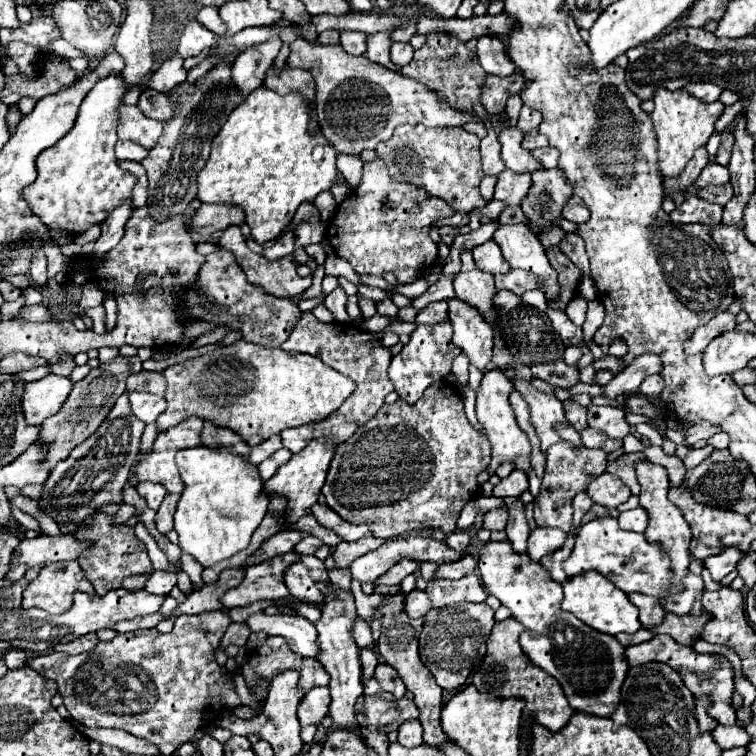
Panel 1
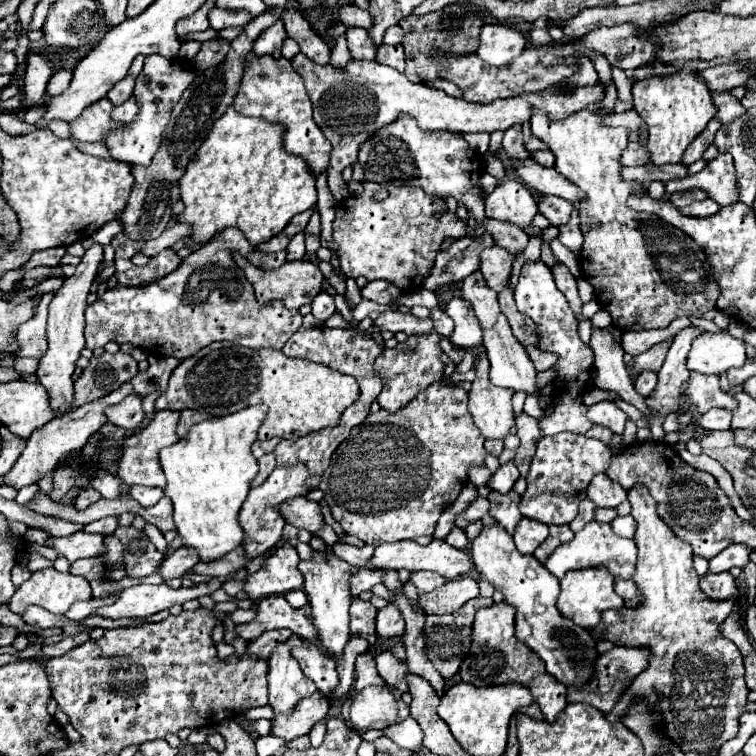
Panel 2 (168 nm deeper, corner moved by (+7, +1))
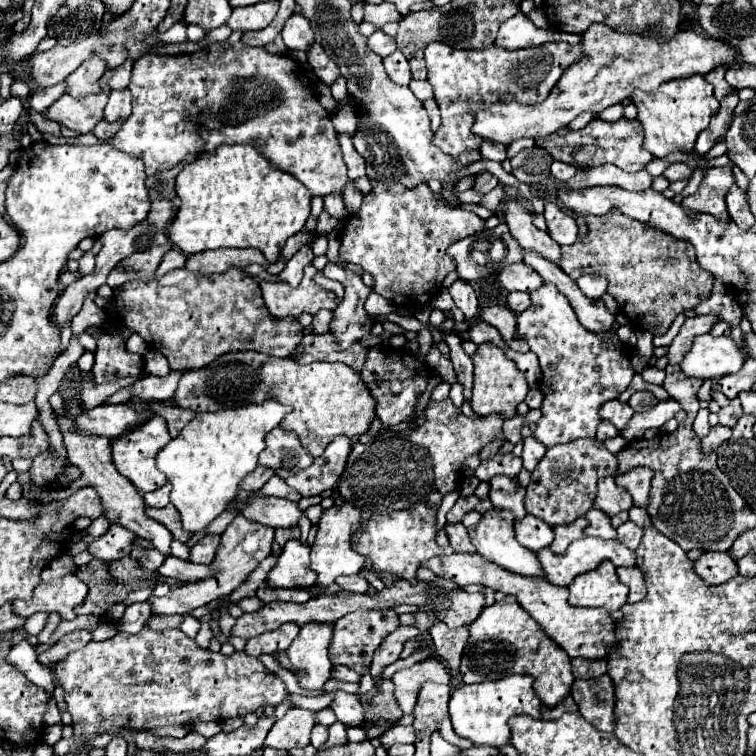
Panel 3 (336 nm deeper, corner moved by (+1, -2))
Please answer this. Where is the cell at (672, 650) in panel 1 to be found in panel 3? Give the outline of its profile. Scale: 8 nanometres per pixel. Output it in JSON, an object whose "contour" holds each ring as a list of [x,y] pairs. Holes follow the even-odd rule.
{"contour":[[[608,674],[572,684],[572,698],[580,714],[602,732],[614,730],[615,686]]]}

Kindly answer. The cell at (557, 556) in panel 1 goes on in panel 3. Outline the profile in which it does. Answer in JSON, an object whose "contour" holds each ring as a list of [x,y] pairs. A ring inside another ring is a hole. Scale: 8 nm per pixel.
{"contour":[[[584,516],[578,518],[576,522],[572,522],[572,524],[566,524],[566,526],[558,526],[558,528],[554,528],[556,538],[554,538],[554,542],[550,544],[550,550],[552,550],[554,554],[564,552],[566,546],[568,546],[570,542],[574,542],[578,536],[582,536],[582,530],[584,530],[584,528],[586,528],[586,518],[584,518]]]}

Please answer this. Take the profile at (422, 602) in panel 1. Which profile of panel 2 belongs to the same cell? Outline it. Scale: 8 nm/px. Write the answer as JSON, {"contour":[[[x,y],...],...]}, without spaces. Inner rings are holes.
{"contour":[[[388,605],[386,609],[378,611],[376,633],[378,633],[380,641],[390,641],[404,633],[404,619],[402,619],[400,611],[396,611],[394,605]]]}

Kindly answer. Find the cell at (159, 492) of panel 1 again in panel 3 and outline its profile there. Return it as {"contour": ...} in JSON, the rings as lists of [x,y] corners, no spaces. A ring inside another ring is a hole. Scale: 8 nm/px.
{"contour":[[[164,484],[162,488],[158,488],[158,490],[154,490],[154,492],[146,492],[146,494],[142,494],[142,498],[144,498],[144,502],[148,504],[148,506],[154,506],[154,508],[162,508],[162,506],[166,506],[170,500],[168,500],[168,496],[170,496],[170,484]]]}

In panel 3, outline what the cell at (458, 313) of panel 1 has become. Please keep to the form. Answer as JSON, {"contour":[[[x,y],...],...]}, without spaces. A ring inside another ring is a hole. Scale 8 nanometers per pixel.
{"contour":[[[454,282],[450,288],[448,288],[454,304],[462,310],[466,322],[472,326],[476,324],[476,316],[478,316],[478,300],[476,300],[476,294],[472,290],[472,286],[468,282]]]}

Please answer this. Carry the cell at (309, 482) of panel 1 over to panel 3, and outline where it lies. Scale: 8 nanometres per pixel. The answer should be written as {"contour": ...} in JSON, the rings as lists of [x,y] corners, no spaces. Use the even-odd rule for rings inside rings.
{"contour":[[[236,514],[236,518],[228,524],[228,528],[222,534],[220,546],[216,550],[216,558],[212,562],[216,576],[208,578],[208,580],[200,580],[194,584],[184,584],[176,590],[170,590],[170,594],[158,598],[158,596],[150,596],[148,602],[152,606],[152,614],[188,614],[198,606],[204,606],[212,600],[224,598],[228,596],[232,590],[236,590],[240,584],[246,582],[248,574],[272,552],[272,542],[274,542],[274,528],[270,526],[262,526],[260,522],[254,520],[246,520],[242,514]]]}

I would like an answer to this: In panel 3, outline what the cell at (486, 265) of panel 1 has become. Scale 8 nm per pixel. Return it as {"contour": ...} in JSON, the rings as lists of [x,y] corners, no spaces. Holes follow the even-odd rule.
{"contour":[[[524,262],[504,266],[498,274],[498,280],[508,292],[514,292],[514,290],[532,292],[538,286],[542,286],[542,278],[530,266],[526,266]]]}

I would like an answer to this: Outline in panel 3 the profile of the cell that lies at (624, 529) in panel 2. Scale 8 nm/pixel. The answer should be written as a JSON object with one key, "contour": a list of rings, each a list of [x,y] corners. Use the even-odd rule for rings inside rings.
{"contour":[[[628,520],[628,522],[624,522],[622,526],[618,526],[616,532],[618,532],[618,540],[620,540],[624,546],[628,546],[630,550],[636,550],[636,548],[638,548],[640,538],[642,538],[642,528],[640,528],[640,526],[636,526],[634,522]]]}

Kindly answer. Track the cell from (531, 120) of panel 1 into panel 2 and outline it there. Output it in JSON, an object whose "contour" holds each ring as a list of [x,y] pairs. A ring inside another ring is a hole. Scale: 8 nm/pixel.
{"contour":[[[510,127],[506,133],[504,133],[504,153],[510,157],[510,159],[532,159],[532,155],[526,151],[524,143],[522,143],[522,127]]]}

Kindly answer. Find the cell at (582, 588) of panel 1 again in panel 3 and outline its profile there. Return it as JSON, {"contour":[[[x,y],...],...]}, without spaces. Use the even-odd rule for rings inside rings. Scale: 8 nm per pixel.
{"contour":[[[602,562],[596,570],[576,576],[568,590],[570,606],[606,608],[612,616],[620,614],[628,596],[628,588],[618,580],[612,562]]]}

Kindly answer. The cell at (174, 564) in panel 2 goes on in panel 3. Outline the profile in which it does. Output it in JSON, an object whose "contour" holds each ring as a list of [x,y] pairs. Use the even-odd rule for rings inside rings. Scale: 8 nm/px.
{"contour":[[[204,536],[192,550],[190,550],[190,562],[194,562],[194,564],[210,564],[212,560],[214,560],[214,556],[216,556],[216,548],[218,548],[218,544],[216,542],[220,542],[220,536]]]}

